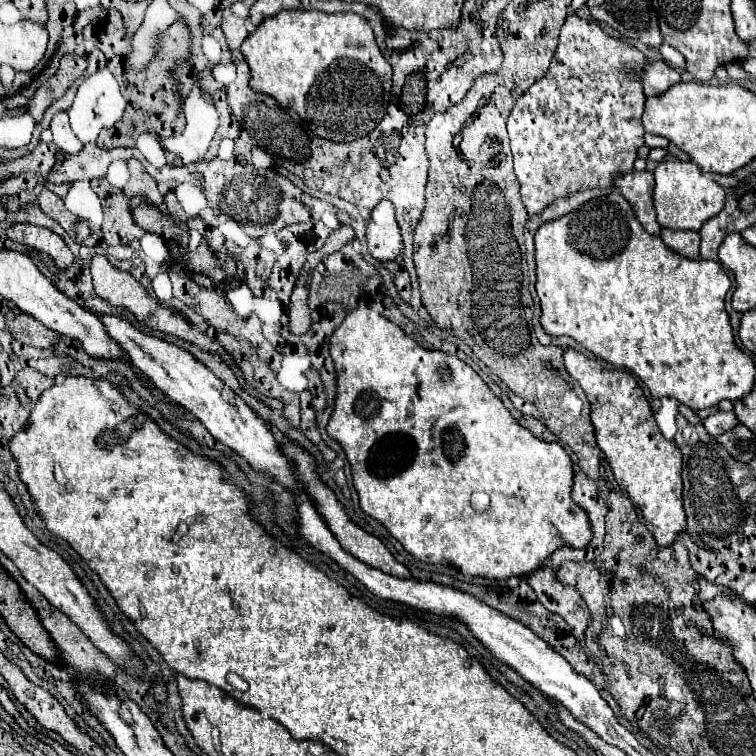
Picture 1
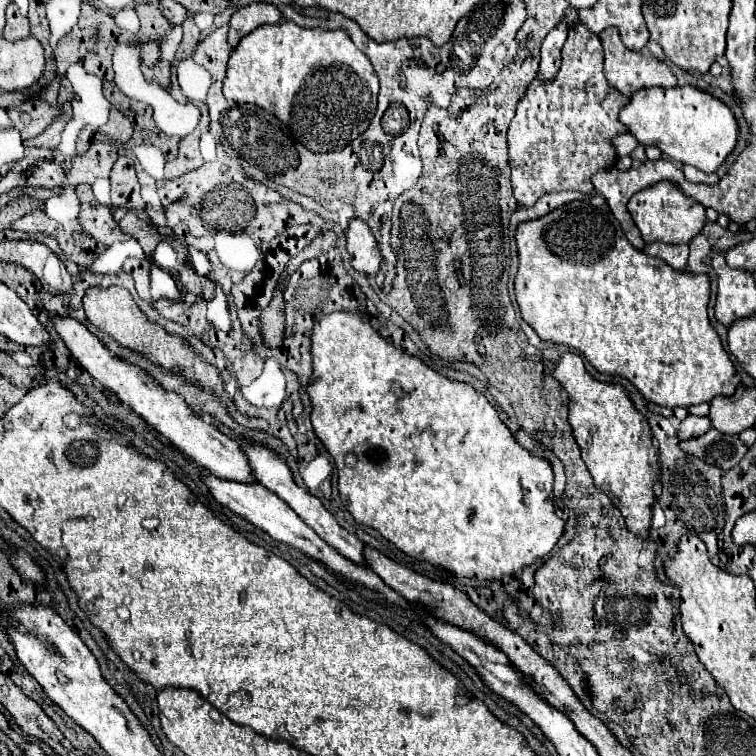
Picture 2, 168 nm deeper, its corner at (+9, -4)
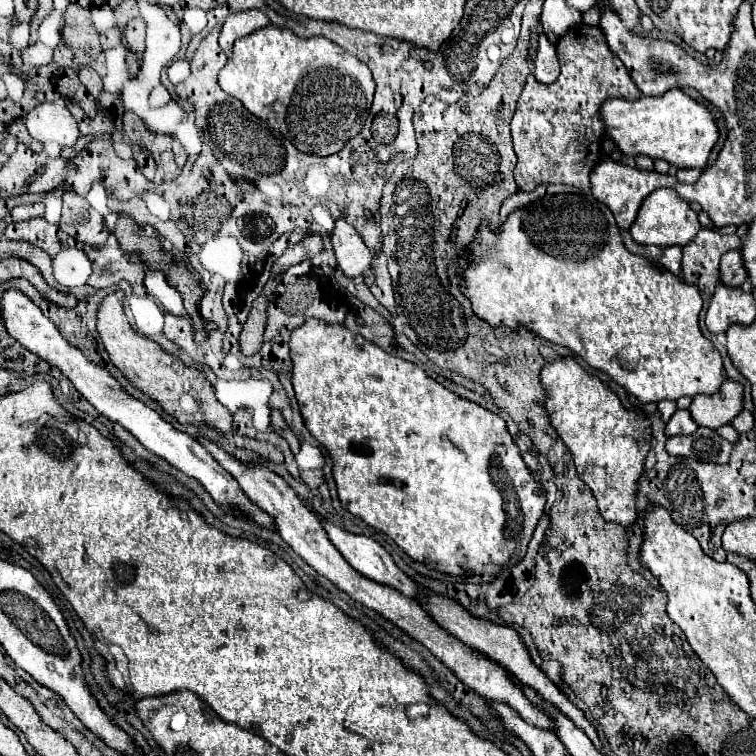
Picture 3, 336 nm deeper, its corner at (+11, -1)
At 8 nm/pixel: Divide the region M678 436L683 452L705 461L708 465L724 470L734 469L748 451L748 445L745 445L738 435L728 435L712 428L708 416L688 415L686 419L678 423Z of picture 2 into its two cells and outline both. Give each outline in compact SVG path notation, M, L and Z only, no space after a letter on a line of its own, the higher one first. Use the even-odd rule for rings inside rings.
M690 414L678 423L678 436L680 440L689 440L704 435L709 429L712 429L712 423L708 416Z
M714 428L700 437L680 440L680 446L683 452L724 470L734 469L748 451L748 445L738 435L721 433Z

